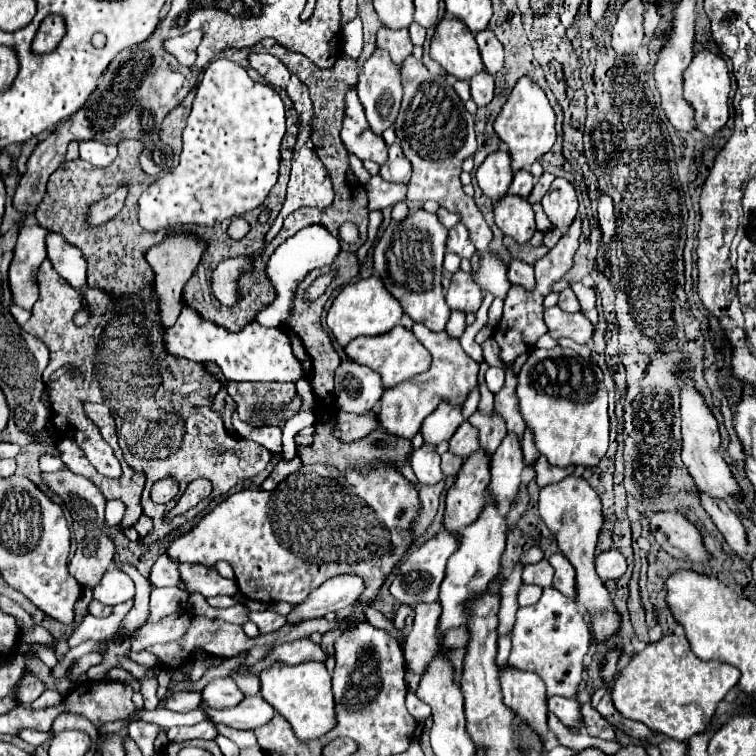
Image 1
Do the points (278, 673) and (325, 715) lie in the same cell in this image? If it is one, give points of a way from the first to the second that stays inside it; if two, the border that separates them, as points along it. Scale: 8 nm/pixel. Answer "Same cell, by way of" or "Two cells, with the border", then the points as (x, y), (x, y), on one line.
Same cell, by way of (296, 699)

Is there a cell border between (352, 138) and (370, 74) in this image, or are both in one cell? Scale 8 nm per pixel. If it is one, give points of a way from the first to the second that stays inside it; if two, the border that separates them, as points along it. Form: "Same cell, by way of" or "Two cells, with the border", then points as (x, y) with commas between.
Two cells, with the border (354, 87), (356, 88), (359, 100), (363, 105), (365, 116), (367, 122), (369, 123), (369, 126), (371, 127), (371, 130), (375, 134), (381, 135)

